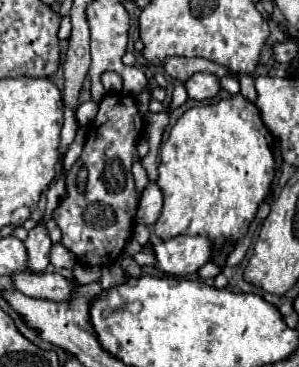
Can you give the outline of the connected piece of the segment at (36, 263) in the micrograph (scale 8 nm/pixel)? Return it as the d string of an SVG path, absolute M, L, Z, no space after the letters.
M44 217L36 223L34 229L28 231L24 245L28 247L28 269L38 271L38 273L44 271L50 263L50 247L52 247Z

